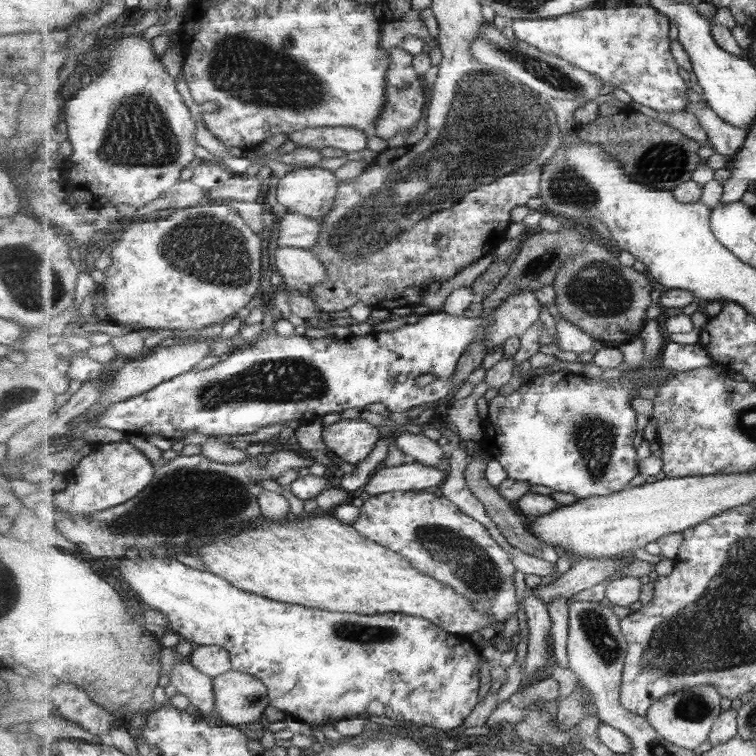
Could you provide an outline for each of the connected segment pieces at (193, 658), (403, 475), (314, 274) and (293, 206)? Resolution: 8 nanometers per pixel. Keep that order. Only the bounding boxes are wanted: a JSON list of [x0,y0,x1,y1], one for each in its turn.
[[188,645,232,678],[364,463,448,496],[271,247,327,289],[276,167,339,220]]

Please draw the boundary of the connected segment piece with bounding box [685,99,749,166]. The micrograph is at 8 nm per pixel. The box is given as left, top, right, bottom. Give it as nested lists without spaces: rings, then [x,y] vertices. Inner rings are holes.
[[[705,100],[691,102],[685,107],[697,116],[700,124],[707,130],[712,148],[717,153],[727,157],[729,166],[737,151],[741,150],[743,143],[747,140],[748,131],[746,128],[738,128],[726,122]]]

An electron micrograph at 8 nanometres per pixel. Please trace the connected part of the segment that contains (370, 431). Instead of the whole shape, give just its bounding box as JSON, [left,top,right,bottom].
[323,419,384,465]

